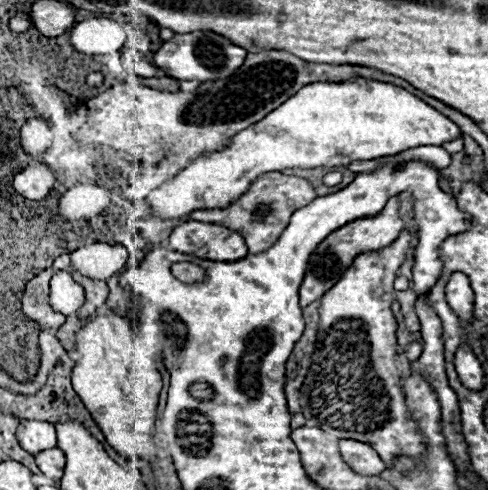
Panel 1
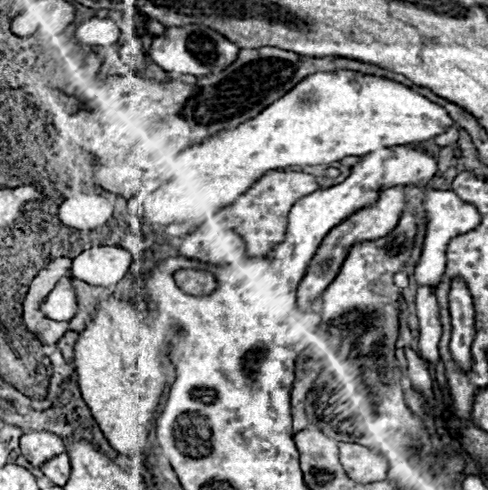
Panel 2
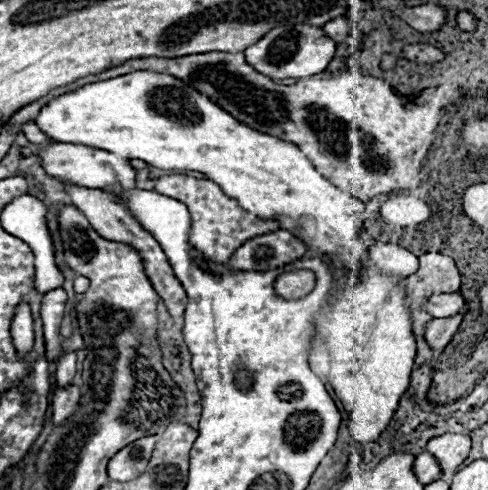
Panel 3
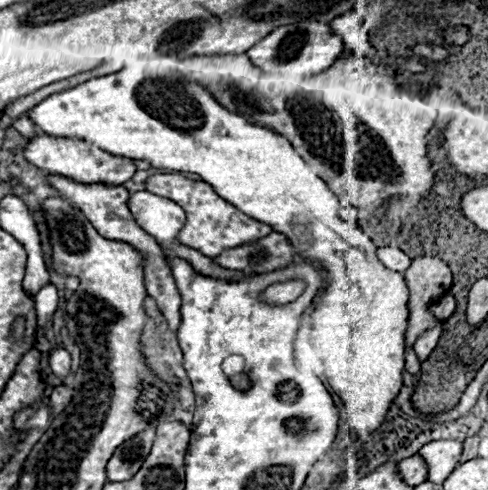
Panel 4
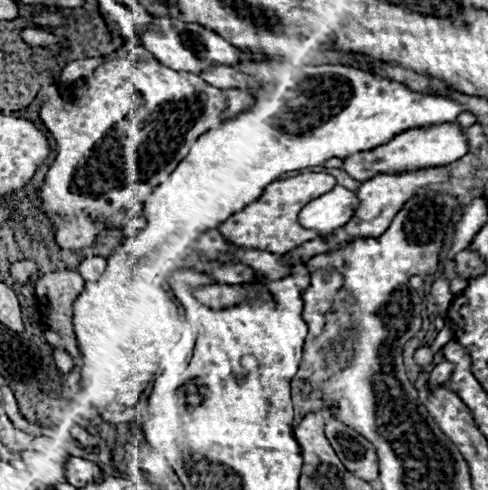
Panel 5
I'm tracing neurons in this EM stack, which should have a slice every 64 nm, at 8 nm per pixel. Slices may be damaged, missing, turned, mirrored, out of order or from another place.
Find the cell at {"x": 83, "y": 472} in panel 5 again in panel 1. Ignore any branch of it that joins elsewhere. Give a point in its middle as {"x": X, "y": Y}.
{"x": 52, "y": 462}

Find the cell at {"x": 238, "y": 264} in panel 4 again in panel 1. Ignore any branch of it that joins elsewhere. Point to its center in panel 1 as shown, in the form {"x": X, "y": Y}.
{"x": 214, "y": 243}

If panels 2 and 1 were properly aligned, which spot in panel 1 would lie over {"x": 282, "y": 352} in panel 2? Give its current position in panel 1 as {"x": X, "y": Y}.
{"x": 278, "y": 348}

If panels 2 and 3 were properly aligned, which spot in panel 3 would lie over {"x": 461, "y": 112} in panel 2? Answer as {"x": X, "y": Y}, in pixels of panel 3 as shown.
{"x": 23, "y": 116}

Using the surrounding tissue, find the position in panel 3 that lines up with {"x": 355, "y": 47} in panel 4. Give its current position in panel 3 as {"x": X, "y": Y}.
{"x": 350, "y": 46}

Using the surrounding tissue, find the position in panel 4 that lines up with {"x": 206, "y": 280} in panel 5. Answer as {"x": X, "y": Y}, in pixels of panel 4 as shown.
{"x": 278, "y": 283}

